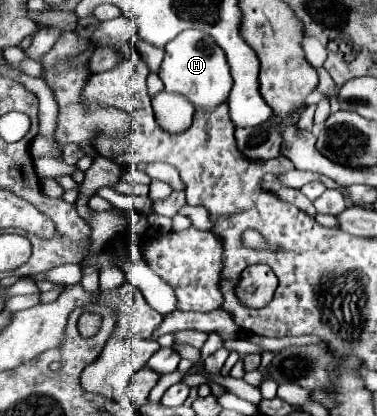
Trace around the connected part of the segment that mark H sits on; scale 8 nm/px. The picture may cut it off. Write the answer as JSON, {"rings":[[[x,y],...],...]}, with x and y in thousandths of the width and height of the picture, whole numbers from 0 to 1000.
{"rings":[[[488,72],[440,106],[440,130],[419,183],[435,197],[435,216],[493,226],[515,255],[536,255],[541,264],[562,264],[562,255],[599,245],[615,207],[610,159],[589,130],[589,115],[568,101],[568,91],[536,82],[536,72]]]}

